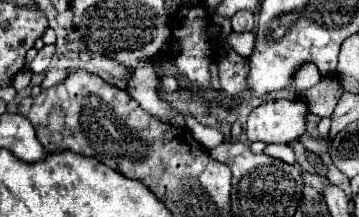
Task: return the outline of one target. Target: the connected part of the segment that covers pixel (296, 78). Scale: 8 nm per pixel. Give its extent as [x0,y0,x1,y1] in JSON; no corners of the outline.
[293,66,321,92]

